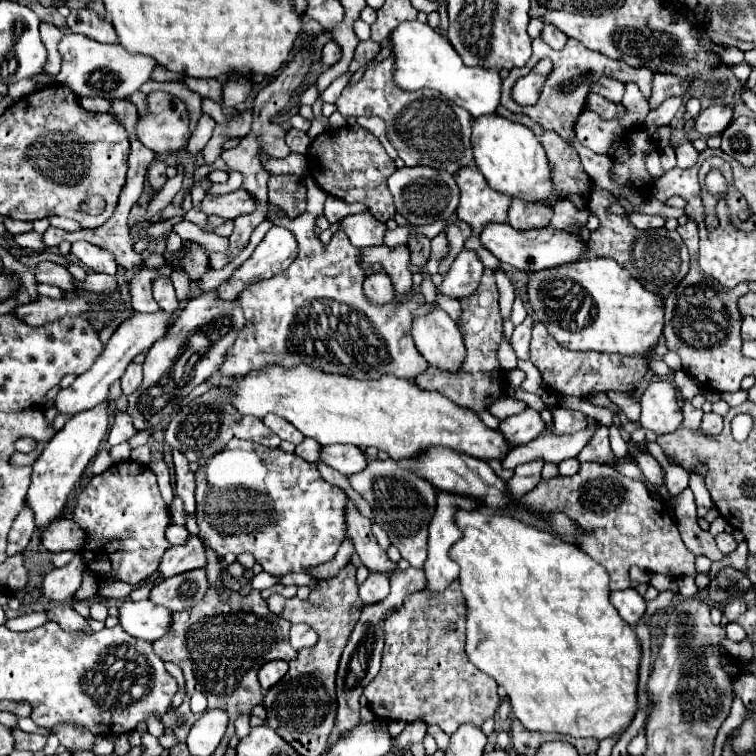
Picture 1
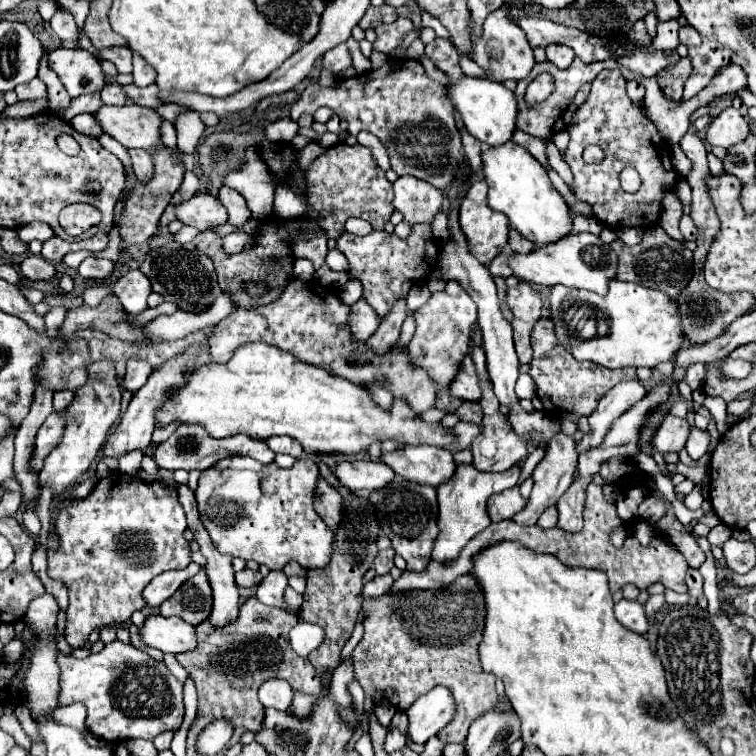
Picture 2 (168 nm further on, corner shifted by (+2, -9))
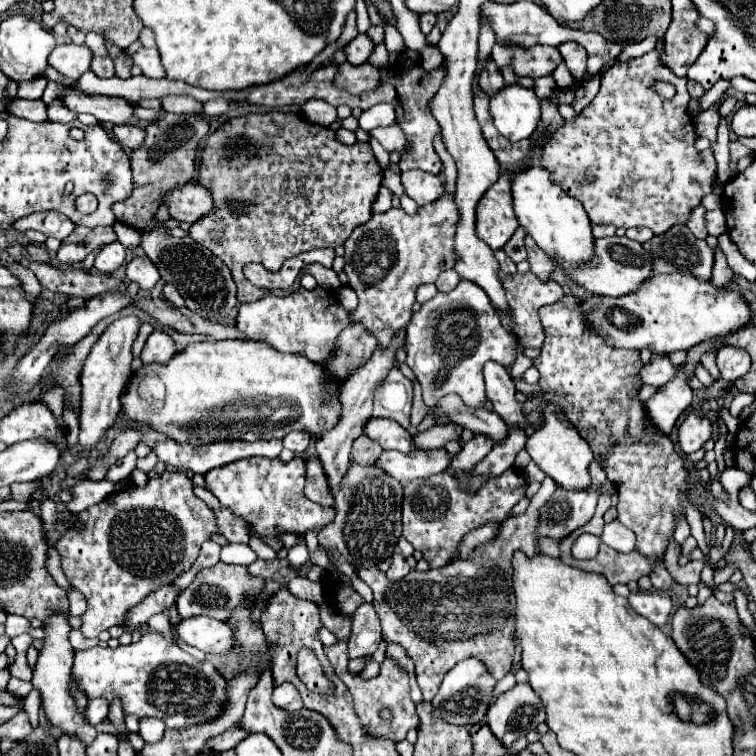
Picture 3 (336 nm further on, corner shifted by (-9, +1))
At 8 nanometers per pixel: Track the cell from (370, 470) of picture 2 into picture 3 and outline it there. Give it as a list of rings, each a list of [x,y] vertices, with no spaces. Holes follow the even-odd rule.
[[[445,448],[435,450],[419,450],[419,452],[397,452],[389,450],[383,452],[375,466],[383,468],[391,478],[399,480],[401,484],[407,484],[415,478],[429,478],[433,474],[441,474],[449,468],[453,460],[453,454],[449,454]]]

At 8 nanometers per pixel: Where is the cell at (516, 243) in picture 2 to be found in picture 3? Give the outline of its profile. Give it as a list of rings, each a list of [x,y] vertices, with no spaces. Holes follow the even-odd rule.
[[[531,236],[525,238],[525,248],[527,248],[527,254],[529,254],[527,260],[531,264],[531,272],[535,276],[539,276],[539,280],[543,280],[543,282],[551,280],[551,276],[555,272],[555,262],[539,246],[535,246]]]

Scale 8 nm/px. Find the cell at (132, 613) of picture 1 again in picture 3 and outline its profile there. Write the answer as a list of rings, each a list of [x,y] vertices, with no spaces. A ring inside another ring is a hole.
[[[195,616],[177,624],[179,636],[205,654],[231,654],[235,648],[235,632],[209,616]]]

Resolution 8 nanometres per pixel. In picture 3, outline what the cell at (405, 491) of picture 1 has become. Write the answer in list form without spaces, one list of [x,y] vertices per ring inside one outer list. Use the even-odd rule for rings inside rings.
[[[509,468],[503,476],[487,480],[475,494],[461,488],[459,480],[443,472],[439,476],[413,480],[405,486],[403,498],[403,536],[415,550],[423,552],[423,558],[431,562],[431,568],[443,568],[457,556],[457,548],[465,534],[485,524],[503,524],[513,506],[525,498],[527,478],[521,470]]]

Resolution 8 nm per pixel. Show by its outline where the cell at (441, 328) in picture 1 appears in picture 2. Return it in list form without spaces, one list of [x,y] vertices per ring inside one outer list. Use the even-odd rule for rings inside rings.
[[[466,356],[460,362],[452,384],[446,386],[446,392],[456,398],[464,398],[464,400],[472,400],[472,402],[480,400],[480,386],[478,386],[478,378],[474,372],[474,362],[470,360],[470,356]]]

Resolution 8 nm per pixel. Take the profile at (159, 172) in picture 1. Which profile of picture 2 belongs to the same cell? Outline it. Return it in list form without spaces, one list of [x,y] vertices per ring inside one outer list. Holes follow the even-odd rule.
[[[128,150],[130,158],[132,158],[132,164],[134,164],[134,172],[136,172],[136,178],[140,184],[144,182],[150,182],[152,176],[154,176],[154,162],[152,162],[152,156],[144,150]]]

